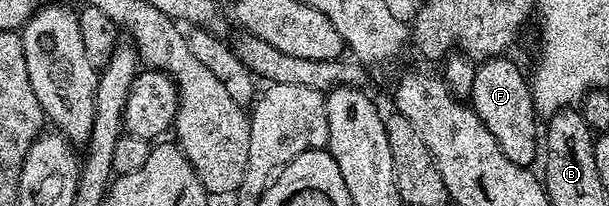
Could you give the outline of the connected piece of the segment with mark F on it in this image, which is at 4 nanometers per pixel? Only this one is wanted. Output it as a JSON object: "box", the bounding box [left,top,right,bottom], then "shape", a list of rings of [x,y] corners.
{"box":[468,56,540,166],"shape":[[[509,56],[491,57],[490,60],[481,62],[474,70],[474,82],[468,101],[472,106],[474,114],[492,131],[492,139],[500,143],[500,151],[512,163],[533,166],[534,160],[540,157],[540,118],[534,107],[534,94],[532,92],[531,82],[524,74],[518,70],[518,65],[514,61],[509,61]]]}

